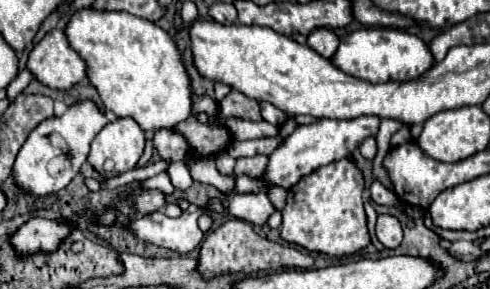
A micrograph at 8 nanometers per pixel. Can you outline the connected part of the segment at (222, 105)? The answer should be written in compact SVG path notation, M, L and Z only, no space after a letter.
M231 90L221 102L219 102L219 114L223 118L243 118L243 120L253 120L259 122L261 112L259 112L259 102L247 98L245 94Z

